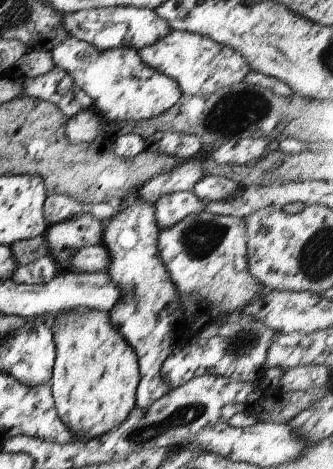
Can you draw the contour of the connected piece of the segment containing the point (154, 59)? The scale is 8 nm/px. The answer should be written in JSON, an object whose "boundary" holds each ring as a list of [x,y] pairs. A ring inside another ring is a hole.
{"boundary":[[[170,31],[150,46],[137,49],[140,60],[151,69],[173,78],[184,96],[203,97],[217,88],[239,83],[251,70],[241,54],[212,39],[186,31]]]}

